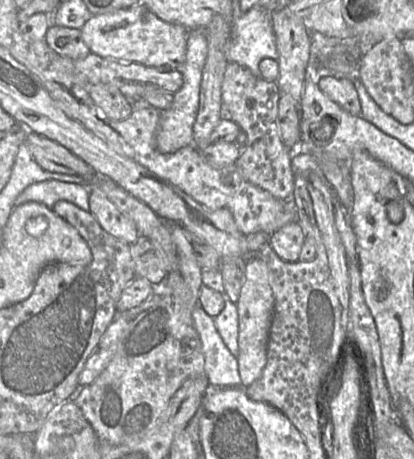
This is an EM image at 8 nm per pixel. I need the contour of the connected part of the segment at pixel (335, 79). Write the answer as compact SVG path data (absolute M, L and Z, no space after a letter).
M320 75L316 79L319 89L332 101L353 116L361 114L356 80L338 75Z

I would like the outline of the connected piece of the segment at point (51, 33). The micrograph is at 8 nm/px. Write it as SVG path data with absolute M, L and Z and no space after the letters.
M50 25L44 41L53 51L73 61L83 59L91 54L82 39L80 29Z

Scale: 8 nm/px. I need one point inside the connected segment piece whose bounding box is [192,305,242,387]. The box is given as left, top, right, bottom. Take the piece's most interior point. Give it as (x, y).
(221, 367)

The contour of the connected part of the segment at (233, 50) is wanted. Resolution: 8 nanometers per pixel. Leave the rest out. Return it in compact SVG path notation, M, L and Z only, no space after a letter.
M259 7L242 13L233 22L226 56L229 62L235 62L260 77L260 62L263 59L278 59L270 13Z

